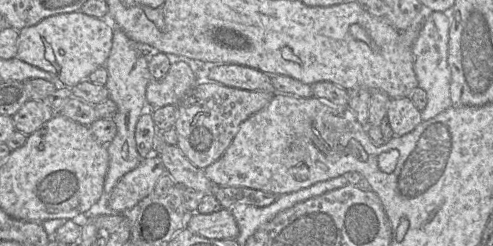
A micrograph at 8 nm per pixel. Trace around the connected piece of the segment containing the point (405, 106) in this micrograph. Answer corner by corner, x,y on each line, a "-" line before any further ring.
410,97
391,99
387,108
387,119
395,136
413,131
421,122
421,111

